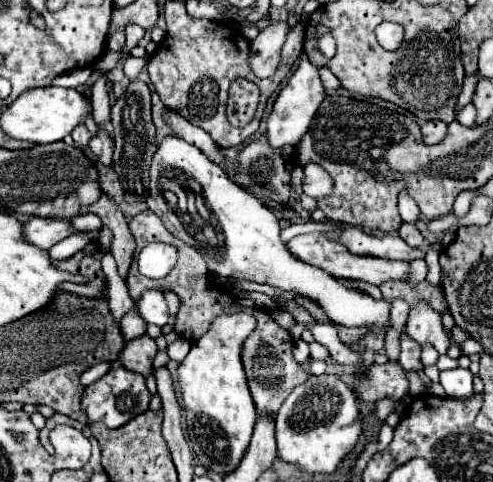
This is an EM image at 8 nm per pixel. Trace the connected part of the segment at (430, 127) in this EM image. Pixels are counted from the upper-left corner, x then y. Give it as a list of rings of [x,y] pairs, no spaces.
[[[427,121],[421,127],[421,135],[423,135],[423,143],[433,145],[437,143],[437,139],[443,139],[443,135],[447,133],[447,125],[439,123],[439,121]]]

